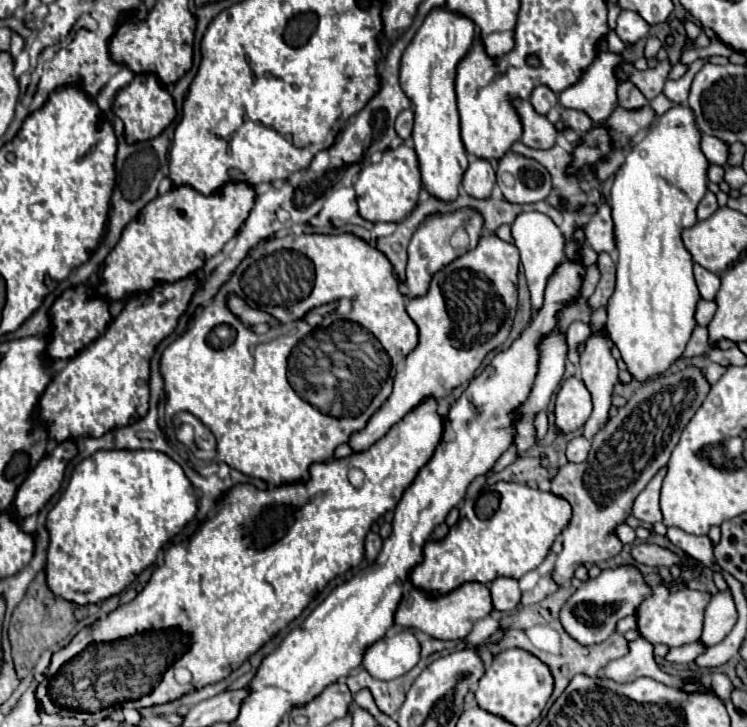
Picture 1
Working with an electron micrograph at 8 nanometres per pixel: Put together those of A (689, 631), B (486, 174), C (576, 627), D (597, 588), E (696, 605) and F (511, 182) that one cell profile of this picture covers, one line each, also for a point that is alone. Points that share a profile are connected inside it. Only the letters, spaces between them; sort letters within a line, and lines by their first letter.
A E
B
C D
F

